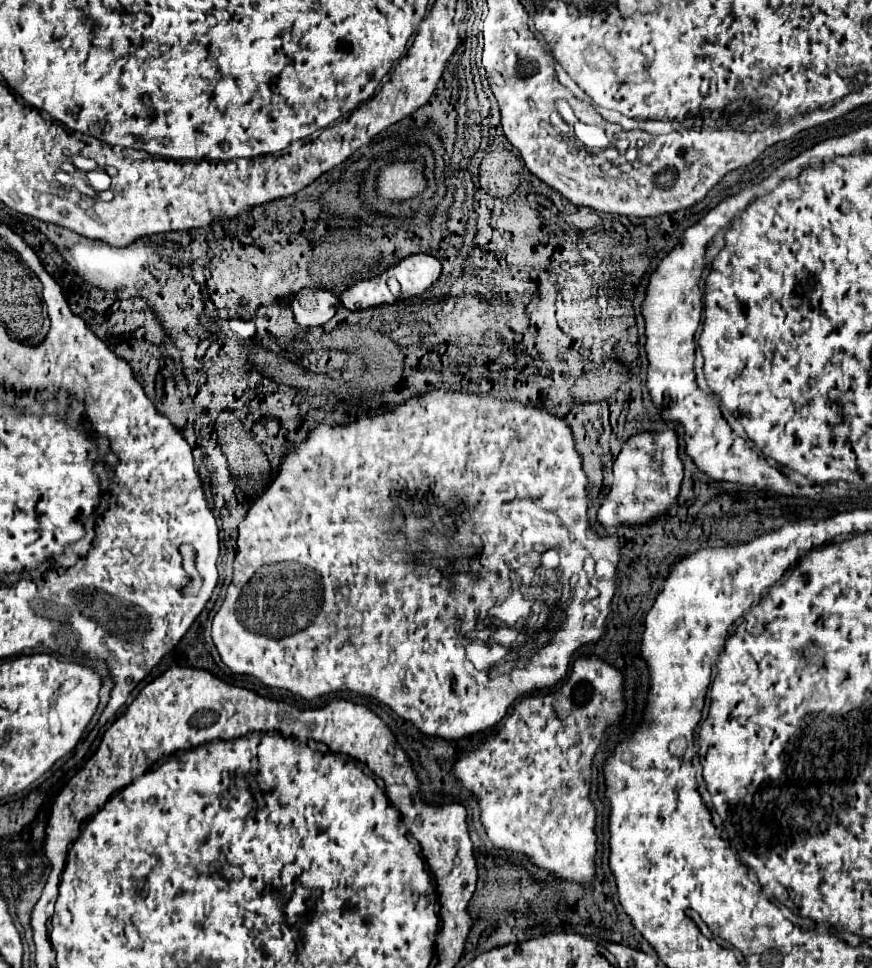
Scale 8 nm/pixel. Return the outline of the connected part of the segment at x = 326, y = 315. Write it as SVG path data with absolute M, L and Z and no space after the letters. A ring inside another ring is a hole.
M300 289L290 303L294 319L300 327L320 327L328 323L338 305L340 299L324 289Z

